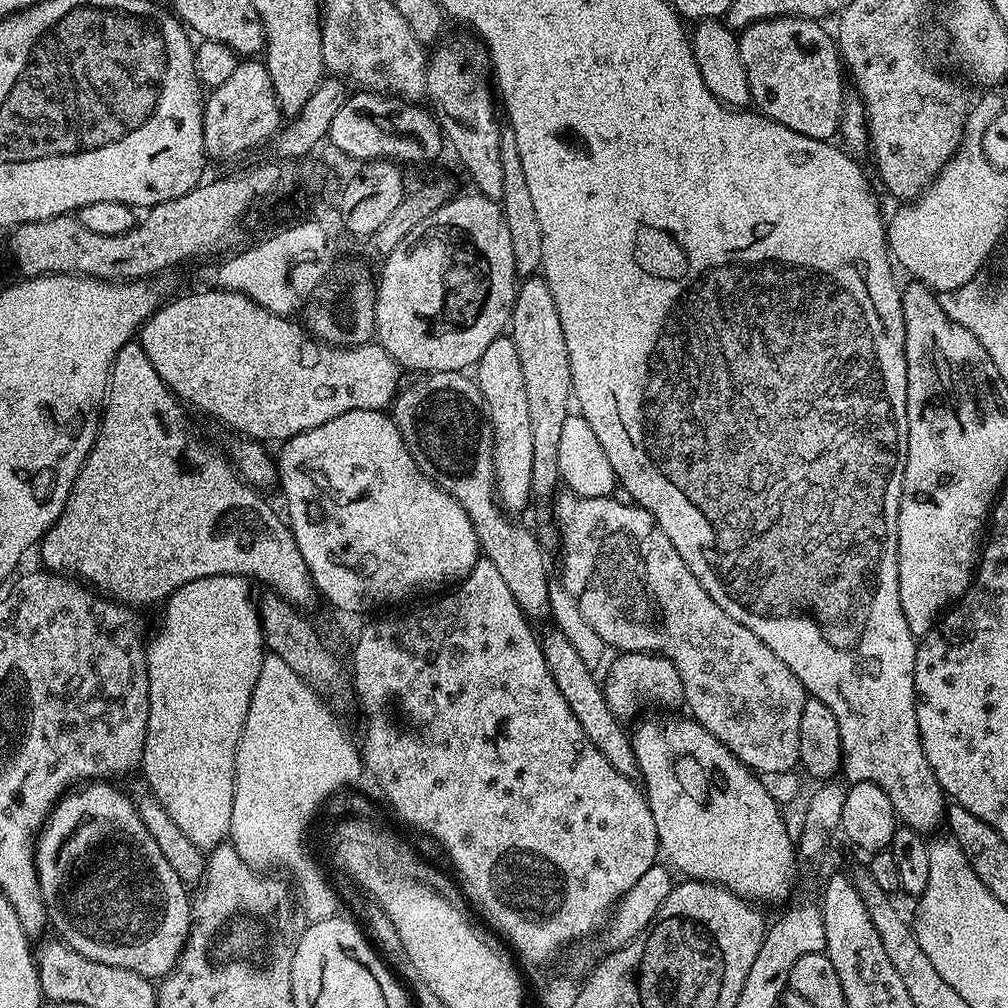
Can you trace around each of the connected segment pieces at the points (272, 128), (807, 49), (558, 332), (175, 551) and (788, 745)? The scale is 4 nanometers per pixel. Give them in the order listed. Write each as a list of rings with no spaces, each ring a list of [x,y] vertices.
[[[244,58],[237,63],[234,74],[222,82],[222,86],[211,89],[207,93],[204,101],[204,146],[209,157],[216,160],[232,160],[235,156],[240,156],[243,152],[248,152],[251,148],[256,148],[259,144],[269,143],[270,138],[275,137],[282,124],[282,113],[280,103],[272,93],[272,83],[267,67],[263,63],[259,64],[259,59]]]
[[[779,16],[751,24],[739,33],[738,39],[742,66],[746,66],[746,78],[752,95],[751,103],[760,115],[768,116],[798,134],[806,134],[806,138],[831,141],[840,131],[840,119],[846,99],[846,72],[842,67],[840,50],[833,33],[829,29],[827,32],[822,25],[820,20],[808,20],[804,16]]]
[[[525,277],[519,283],[511,314],[510,335],[518,350],[519,361],[522,362],[530,430],[533,431],[532,497],[535,503],[544,504],[548,499],[549,503],[555,497],[561,481],[558,450],[564,420],[570,415],[572,379],[561,319],[543,277]]]
[[[139,342],[118,350],[108,378],[100,430],[62,514],[38,545],[41,565],[49,572],[79,578],[95,591],[129,606],[159,605],[186,582],[198,578],[242,576],[265,584],[265,589],[278,593],[297,609],[308,610],[304,608],[318,600],[316,584],[285,517],[279,516],[257,489],[240,479],[225,453],[223,456],[192,429],[184,411],[185,405],[168,391]]]
[[[564,490],[554,500],[556,524],[560,527],[561,534],[564,535],[564,545],[560,548],[558,576],[563,581],[566,590],[578,602],[583,617],[609,649],[616,648],[614,650],[619,650],[621,653],[661,653],[668,658],[677,667],[684,691],[683,703],[688,704],[689,710],[687,709],[687,711],[690,713],[691,719],[697,720],[703,728],[710,730],[710,734],[714,734],[714,738],[718,738],[718,742],[725,744],[733,754],[740,758],[741,764],[751,768],[757,774],[793,771],[800,764],[798,725],[802,719],[802,706],[806,699],[802,682],[798,682],[798,678],[792,673],[790,666],[786,666],[786,662],[782,662],[782,658],[778,658],[778,654],[774,654],[774,650],[770,650],[770,646],[766,646],[766,642],[762,642],[762,638],[758,638],[750,630],[746,630],[746,626],[742,626],[737,620],[730,618],[730,614],[726,614],[726,610],[722,610],[722,606],[718,606],[718,602],[714,602],[714,598],[710,598],[710,594],[706,594],[706,590],[702,590],[702,582],[698,582],[698,578],[694,578],[694,574],[690,574],[690,566],[686,566],[686,562],[682,562],[682,554],[678,554],[678,550],[674,550],[670,538],[666,538],[666,534],[658,526],[658,522],[645,508],[635,502],[623,504],[622,501],[614,499],[611,495],[582,497],[576,495],[575,492]]]

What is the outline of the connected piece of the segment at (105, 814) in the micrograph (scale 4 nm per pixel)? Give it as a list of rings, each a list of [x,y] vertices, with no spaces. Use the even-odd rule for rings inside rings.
[[[88,782],[75,790],[69,791],[60,797],[56,807],[52,809],[52,815],[48,817],[39,836],[36,837],[36,873],[38,874],[38,886],[44,899],[44,908],[48,912],[48,924],[56,927],[55,935],[64,943],[69,944],[75,952],[90,958],[94,962],[102,962],[106,966],[122,966],[126,970],[134,970],[134,974],[142,974],[147,980],[153,982],[171,972],[184,949],[184,943],[188,937],[188,930],[192,925],[192,901],[189,889],[181,882],[180,876],[174,874],[170,862],[166,862],[162,850],[158,850],[158,842],[150,838],[150,830],[140,817],[140,809],[124,792],[119,792],[112,782]]]

